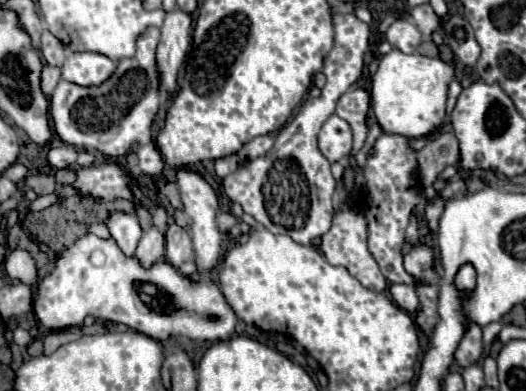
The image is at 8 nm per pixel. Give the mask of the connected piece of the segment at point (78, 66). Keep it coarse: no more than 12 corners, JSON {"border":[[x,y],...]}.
{"border":[[69,51],[63,79],[99,85],[115,61],[101,53]]}

